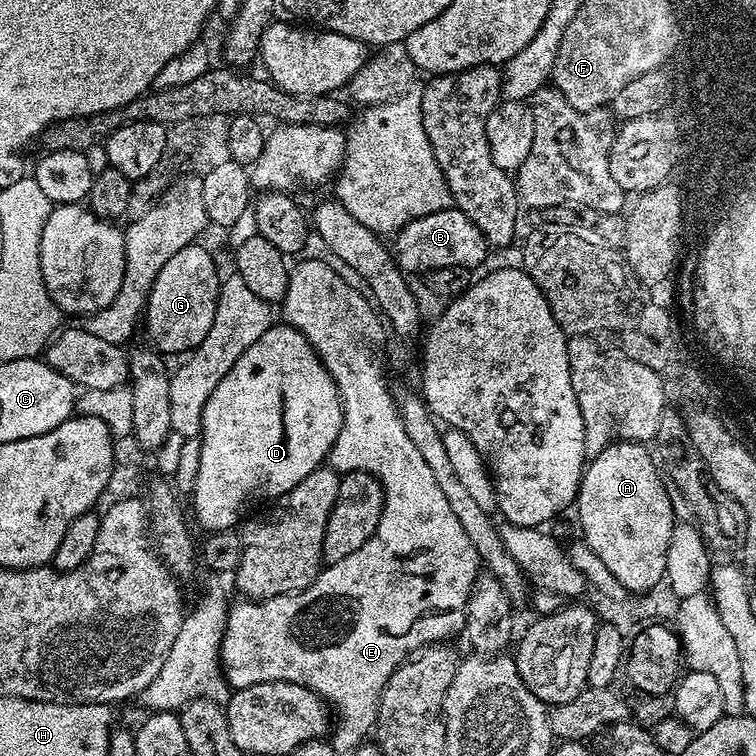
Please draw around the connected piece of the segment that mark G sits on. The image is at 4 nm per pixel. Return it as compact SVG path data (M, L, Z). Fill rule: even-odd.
M197 242L178 250L162 266L148 291L144 311L146 332L149 343L163 355L183 355L197 348L214 322L222 282L211 254L202 245Z

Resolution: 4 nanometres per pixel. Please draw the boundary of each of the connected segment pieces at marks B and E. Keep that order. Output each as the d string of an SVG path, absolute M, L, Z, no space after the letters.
M449 206L441 211L415 219L400 229L391 243L393 259L405 273L426 274L440 268L462 268L473 270L478 267L490 252L490 246L481 231L470 222L460 208Z
M324 348L324 356L332 356L332 369L329 372L340 372L340 380L336 384L336 389L342 402L344 411L344 421L342 428L338 430L338 438L334 438L334 446L328 452L326 461L327 467L333 468L335 472L341 474L346 472L369 472L384 487L384 505L382 506L382 518L378 522L378 530L362 546L362 550L354 550L354 554L346 554L342 562L334 562L321 567L320 573L316 575L316 580L309 588L302 589L301 592L294 592L291 596L276 596L272 600L250 600L241 599L241 604L233 603L228 610L228 620L224 624L224 637L220 643L220 667L224 670L224 676L228 679L229 685L233 689L254 686L258 682L294 682L298 686L306 686L311 692L316 693L321 700L327 702L333 709L336 708L344 717L340 724L344 727L344 732L350 739L360 742L365 739L364 736L373 731L376 727L376 709L378 707L378 697L380 691L386 686L390 674L398 665L403 664L409 655L415 653L417 649L426 648L430 644L444 642L449 639L451 632L460 632L464 627L466 613L468 611L468 595L472 593L472 583L476 580L481 571L482 563L479 556L476 555L476 548L471 544L466 531L462 528L462 523L458 516L450 510L449 502L442 494L442 488L438 486L437 479L434 478L433 471L426 466L425 459L418 454L417 447L411 442L406 429L403 426L403 420L400 417L397 397L393 389L389 387L384 392L372 392L368 394L364 382L360 378L352 378L350 372L346 372L344 364L340 364L336 352L328 352Z

